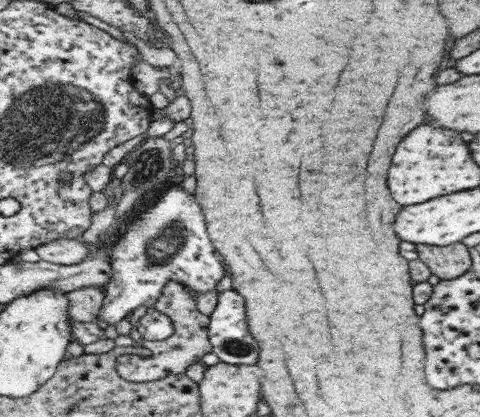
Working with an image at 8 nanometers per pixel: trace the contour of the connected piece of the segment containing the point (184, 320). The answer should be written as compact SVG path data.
M168 281L162 297L154 303L153 308L160 313L165 313L173 323L174 332L167 339L161 341L146 340L142 338L140 332L136 329L138 328L140 318L144 316L144 311L148 307L148 305L144 305L138 308L138 310L134 311L128 318L128 321L132 325L129 336L135 342L139 342L142 347L151 350L152 360L156 362L156 368L158 368L156 374L138 376L142 382L150 382L150 380L158 380L170 375L185 374L192 364L201 362L202 356L213 352L214 347L212 346L209 332L211 315L202 314L202 312L199 311L196 294L194 294L188 286L183 285L180 281Z

